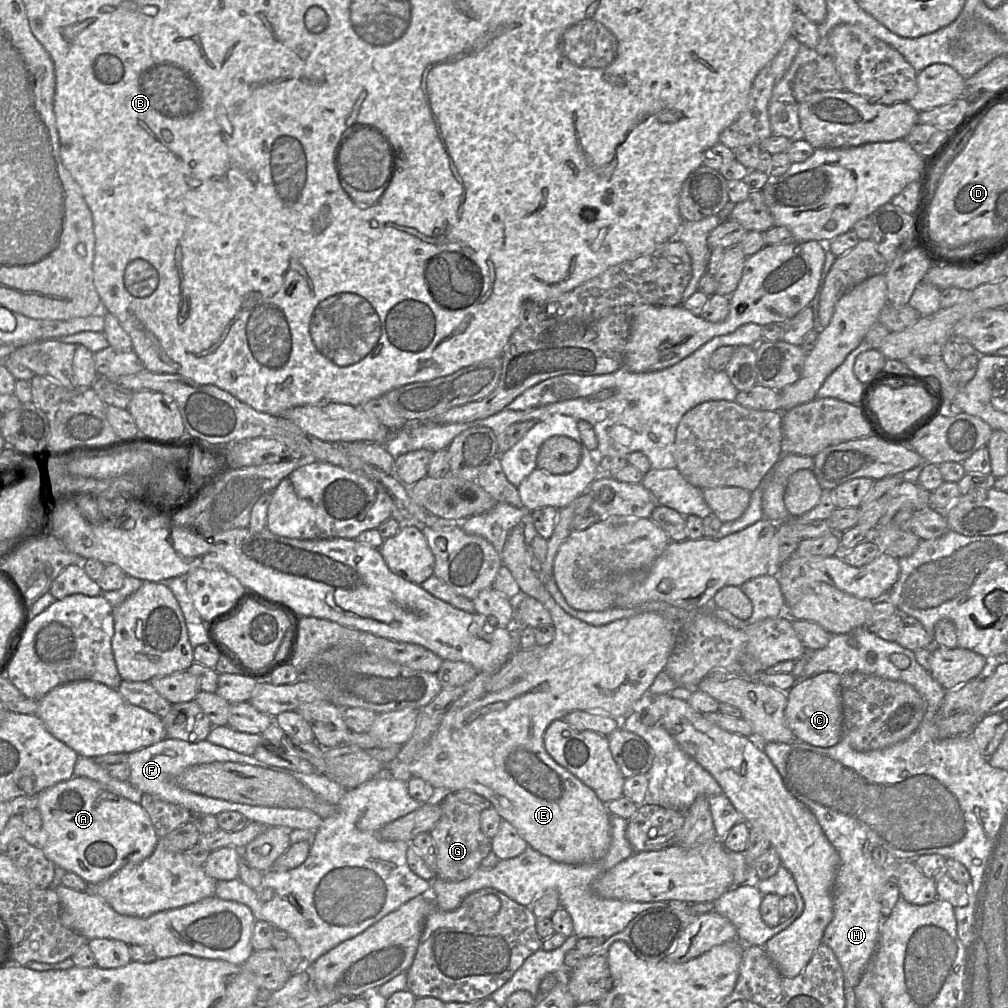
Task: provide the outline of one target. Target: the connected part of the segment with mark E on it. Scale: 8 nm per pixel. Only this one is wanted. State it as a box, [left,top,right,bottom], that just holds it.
[410,524,677,865]

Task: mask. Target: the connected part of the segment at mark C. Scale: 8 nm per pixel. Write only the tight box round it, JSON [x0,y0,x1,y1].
[785,672,844,747]

